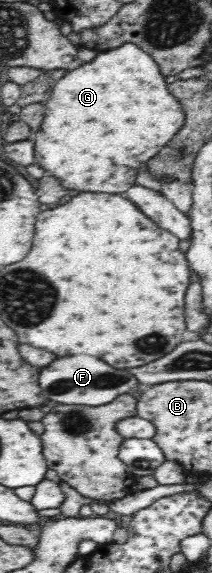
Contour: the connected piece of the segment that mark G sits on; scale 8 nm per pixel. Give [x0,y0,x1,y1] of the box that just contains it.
[33,42,186,194]

